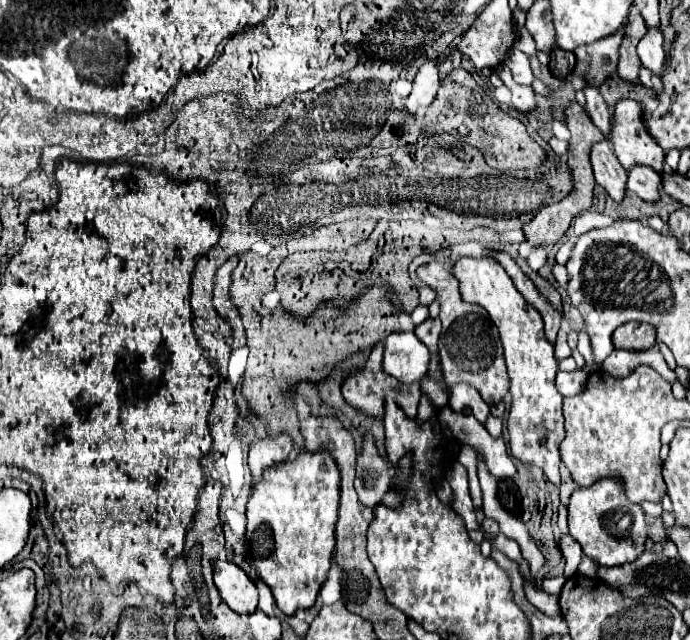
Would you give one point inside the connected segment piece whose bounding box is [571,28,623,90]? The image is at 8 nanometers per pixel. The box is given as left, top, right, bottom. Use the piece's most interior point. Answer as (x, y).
(595, 63)

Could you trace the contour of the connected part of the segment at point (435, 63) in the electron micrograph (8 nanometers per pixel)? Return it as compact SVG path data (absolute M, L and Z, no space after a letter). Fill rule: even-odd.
M441 56L441 58L433 58L429 62L425 62L413 82L413 90L411 94L405 98L405 108L409 114L417 114L417 108L427 108L427 104L431 104L435 100L435 94L439 90L439 66L447 60L449 56Z

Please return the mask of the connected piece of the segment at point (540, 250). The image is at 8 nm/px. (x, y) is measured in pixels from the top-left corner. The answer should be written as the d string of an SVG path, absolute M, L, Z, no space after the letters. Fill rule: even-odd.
M535 246L535 248L531 250L531 254L527 256L529 266L531 266L533 270L539 270L541 266L545 266L545 262L547 262L547 254L549 254L547 246Z

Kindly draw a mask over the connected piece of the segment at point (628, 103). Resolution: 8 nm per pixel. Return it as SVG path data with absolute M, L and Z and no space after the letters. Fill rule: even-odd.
M621 100L615 106L615 126L611 130L611 144L615 156L625 170L633 166L649 166L657 172L663 170L665 150L657 146L643 124L643 108L635 100Z

